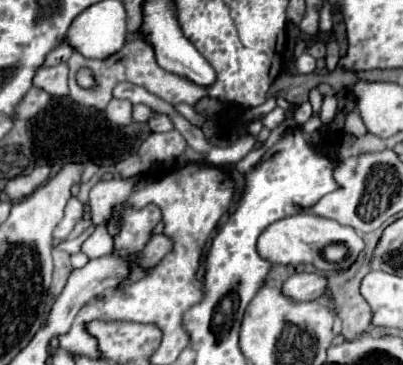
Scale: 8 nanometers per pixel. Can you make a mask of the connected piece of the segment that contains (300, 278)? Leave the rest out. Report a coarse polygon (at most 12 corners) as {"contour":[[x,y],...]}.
{"contour":[[317,273],[291,275],[281,293],[297,303],[323,295]]}

